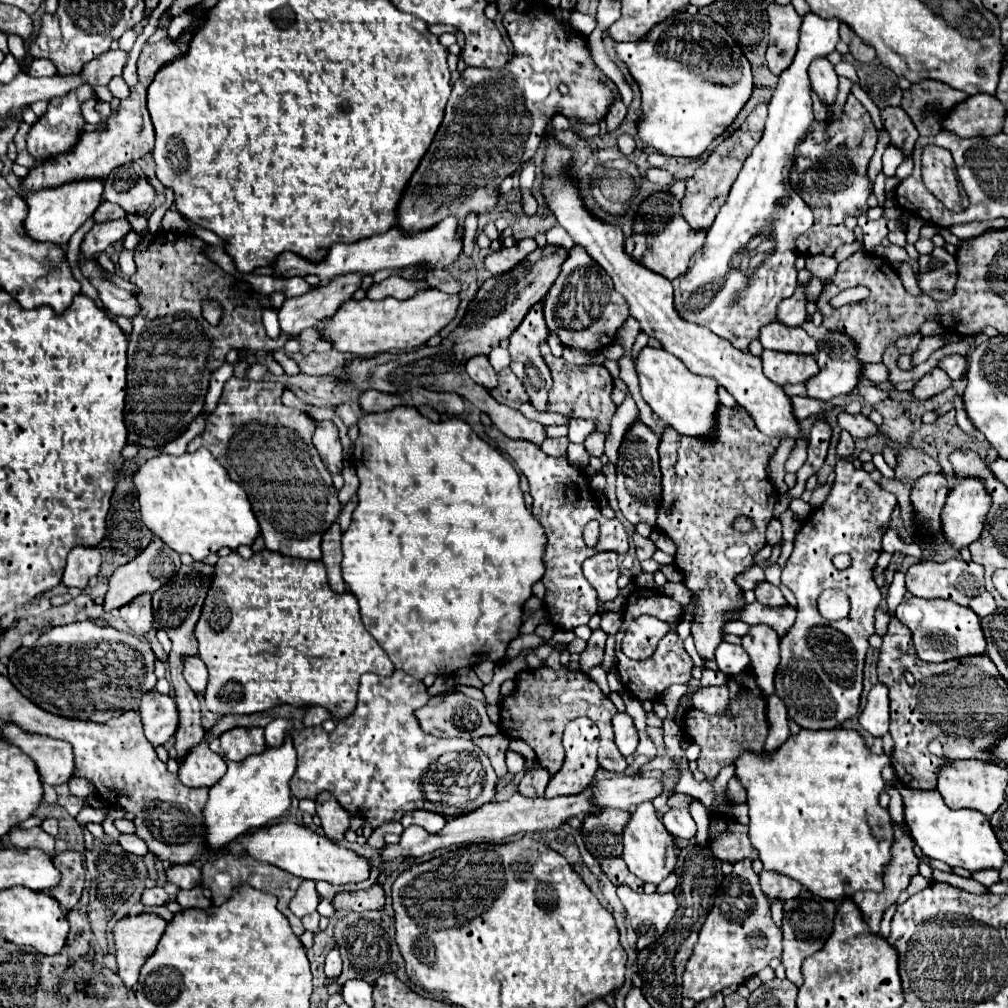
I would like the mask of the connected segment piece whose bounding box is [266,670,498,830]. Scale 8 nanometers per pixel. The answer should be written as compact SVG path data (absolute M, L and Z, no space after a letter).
M396 670L388 678L382 678L382 676L376 676L376 674L364 674L360 678L358 706L356 706L354 714L344 718L344 720L340 720L338 726L332 732L326 732L326 730L316 728L316 726L304 728L300 732L300 730L294 730L290 720L274 720L274 722L270 722L266 726L266 742L270 746L280 746L280 744L284 744L284 738L288 734L292 738L294 748L296 748L298 764L296 764L296 772L294 772L294 776L290 780L292 796L296 796L298 800L302 800L302 798L316 800L318 792L330 792L330 794L334 794L334 798L340 802L340 806L344 810L348 810L350 814L362 814L362 820L364 820L362 826L370 826L372 830L378 830L386 822L398 822L404 816L404 812L412 812L412 810L428 810L428 812L439 813L445 818L457 817L466 813L465 810L447 804L426 802L424 800L424 794L420 790L420 778L422 778L422 772L428 770L428 766L432 762L436 762L436 758L457 758L463 752L474 752L477 758L481 758L485 777L482 791L478 798L472 802L472 805L475 805L477 809L485 803L494 801L498 777L488 757L472 740L458 740L458 738L444 740L444 738L428 736L428 734L424 734L420 730L420 726L416 722L414 710L419 705L426 705L430 700L431 696L426 690L426 686L420 680L416 680L416 678L408 676L408 674L402 674L400 670Z

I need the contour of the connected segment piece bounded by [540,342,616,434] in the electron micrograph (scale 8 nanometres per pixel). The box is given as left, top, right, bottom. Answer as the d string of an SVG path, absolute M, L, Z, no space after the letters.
M546 342L540 344L540 352L542 352L542 358L548 364L548 368L552 372L552 380L554 380L554 386L550 390L548 412L560 412L566 418L590 418L590 420L596 420L598 430L606 434L608 428L610 428L610 420L612 420L612 416L616 412L616 406L610 400L610 394L612 394L612 388L614 388L614 380L612 380L610 372L602 364L572 366L566 360L554 358Z

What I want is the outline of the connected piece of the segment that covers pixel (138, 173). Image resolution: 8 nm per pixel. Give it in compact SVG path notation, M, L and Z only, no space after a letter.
M130 162L108 174L104 184L104 200L122 206L126 212L144 214L154 202L154 186L148 182L140 164Z

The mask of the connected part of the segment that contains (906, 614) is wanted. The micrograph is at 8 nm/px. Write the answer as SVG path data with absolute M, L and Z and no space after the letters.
M904 598L896 608L896 618L910 628L916 654L924 662L948 662L960 656L980 656L986 654L984 632L980 626L980 618L964 606L956 606L956 602L944 600L920 600L920 598Z

